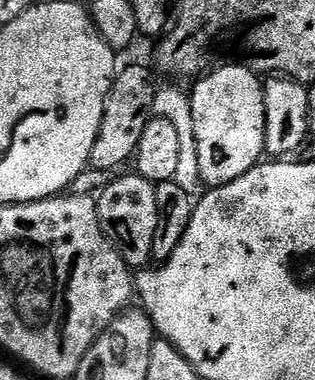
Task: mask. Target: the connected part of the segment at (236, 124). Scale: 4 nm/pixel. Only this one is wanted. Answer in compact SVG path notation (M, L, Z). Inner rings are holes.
M232 64L236 65L220 65L205 72L190 89L200 179L207 188L220 188L240 178L265 156L264 81L247 65Z

